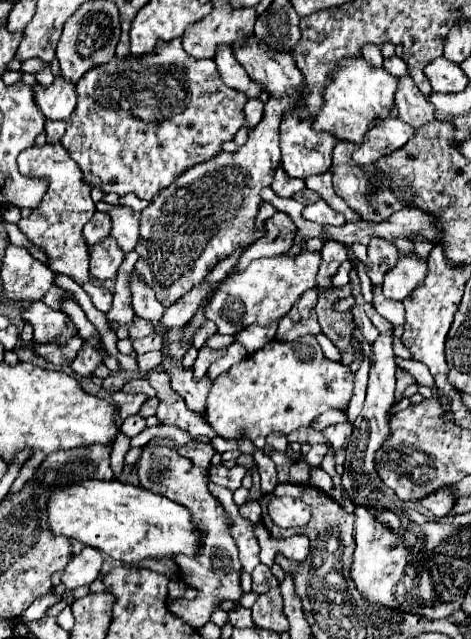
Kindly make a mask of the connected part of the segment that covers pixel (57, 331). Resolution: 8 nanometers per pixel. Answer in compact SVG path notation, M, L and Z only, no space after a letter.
M34 301L24 305L22 313L24 321L30 321L34 325L34 341L36 343L52 343L64 345L68 337L76 337L78 329L72 323L70 315L64 311L54 311L52 307L44 305L42 301Z

